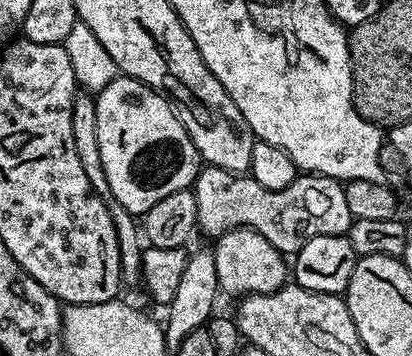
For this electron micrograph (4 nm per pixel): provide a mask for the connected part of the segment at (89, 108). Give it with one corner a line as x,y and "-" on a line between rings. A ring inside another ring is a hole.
85,91
75,92
72,99
72,140
76,143
76,155
84,167
84,175
88,175
88,183
92,183
94,194
104,202
112,215
112,223
116,227
116,239
120,247
120,271
122,284
142,285
142,250
144,237
140,232
139,222
135,214
129,213
121,203
112,195
112,187
108,187
108,175
104,175
104,163
100,159
100,139
96,135
96,97
95,94

